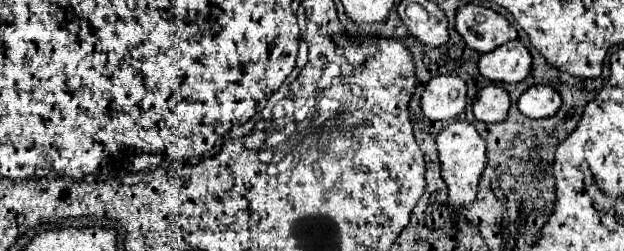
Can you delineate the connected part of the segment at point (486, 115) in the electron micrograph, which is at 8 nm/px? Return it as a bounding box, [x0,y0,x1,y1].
[474,85,510,123]

